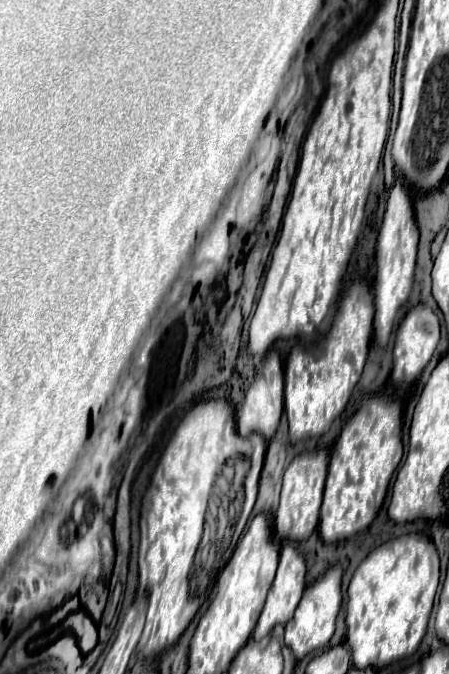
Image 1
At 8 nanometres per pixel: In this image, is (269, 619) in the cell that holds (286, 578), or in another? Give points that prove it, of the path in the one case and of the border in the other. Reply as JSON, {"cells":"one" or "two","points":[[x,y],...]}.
{"cells":"one","points":[[281,600]]}

